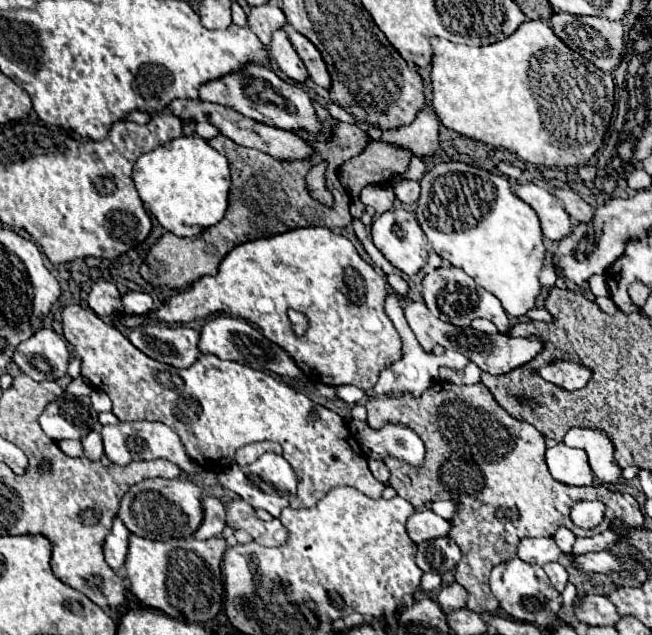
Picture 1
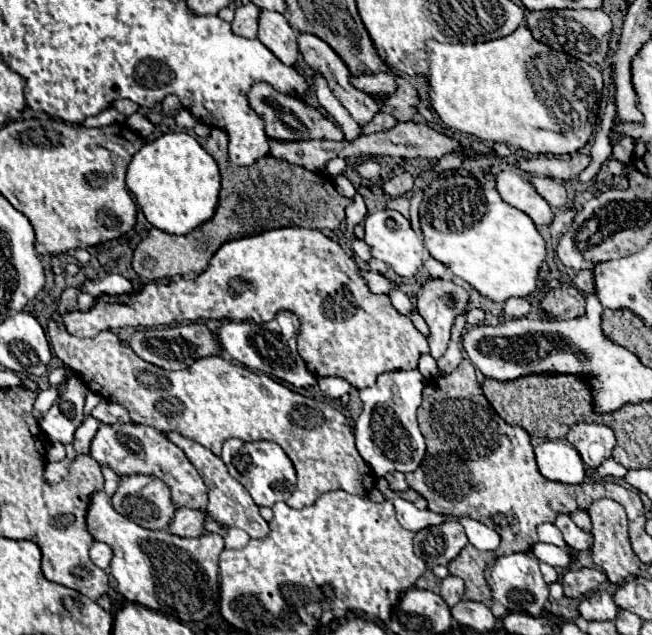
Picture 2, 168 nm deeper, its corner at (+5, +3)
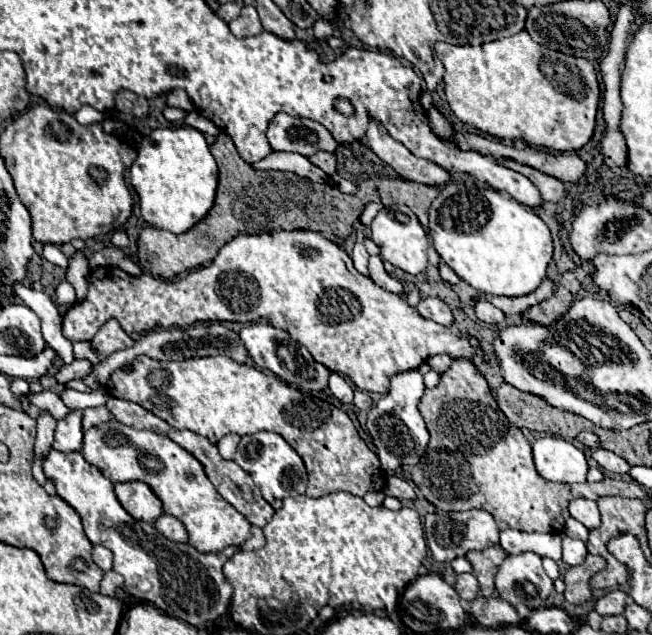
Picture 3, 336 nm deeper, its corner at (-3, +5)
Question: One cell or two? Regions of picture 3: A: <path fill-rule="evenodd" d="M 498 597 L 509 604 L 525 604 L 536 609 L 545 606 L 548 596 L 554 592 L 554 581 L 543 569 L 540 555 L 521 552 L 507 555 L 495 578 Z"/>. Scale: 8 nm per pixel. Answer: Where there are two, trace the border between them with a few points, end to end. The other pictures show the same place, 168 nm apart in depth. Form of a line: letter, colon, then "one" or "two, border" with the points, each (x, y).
A: one

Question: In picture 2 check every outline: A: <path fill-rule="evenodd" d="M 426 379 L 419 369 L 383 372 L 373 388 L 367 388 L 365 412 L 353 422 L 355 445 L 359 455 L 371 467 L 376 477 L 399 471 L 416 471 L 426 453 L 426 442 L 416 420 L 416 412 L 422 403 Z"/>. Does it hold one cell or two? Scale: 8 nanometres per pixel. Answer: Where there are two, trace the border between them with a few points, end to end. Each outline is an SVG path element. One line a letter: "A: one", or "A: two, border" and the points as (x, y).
A: one

